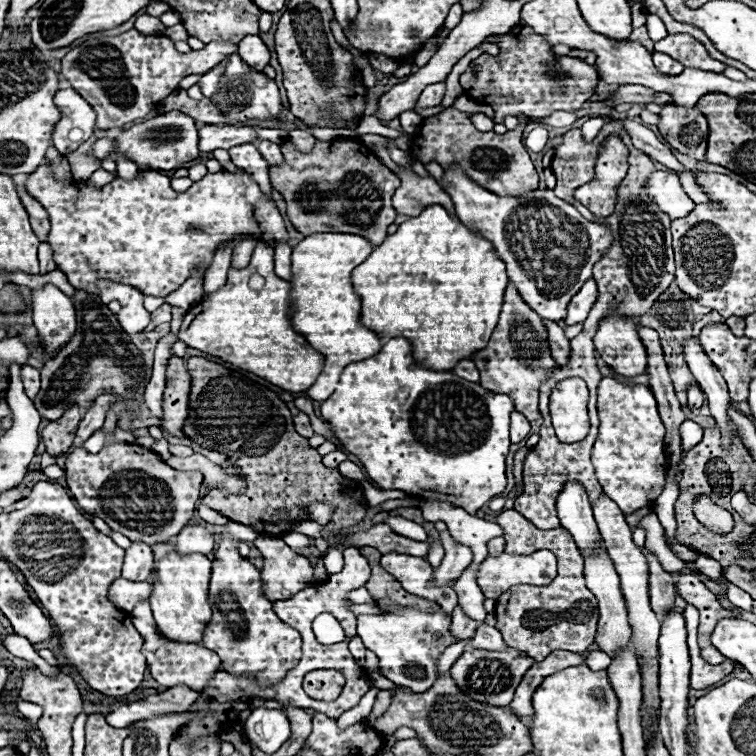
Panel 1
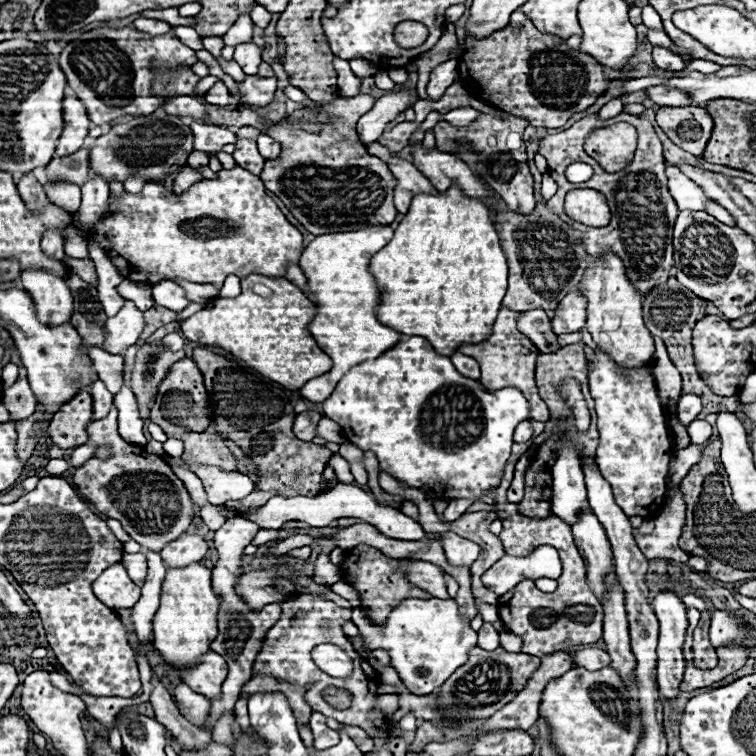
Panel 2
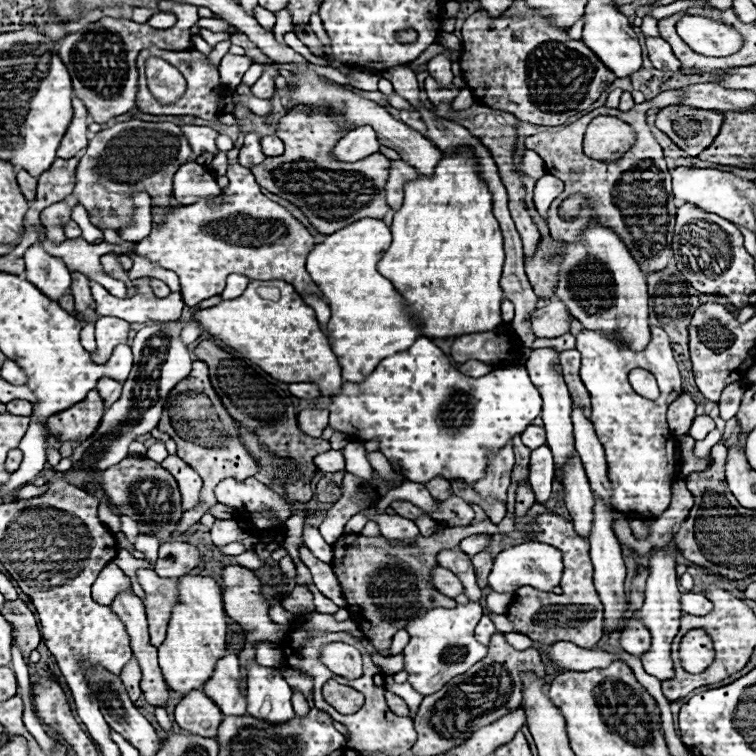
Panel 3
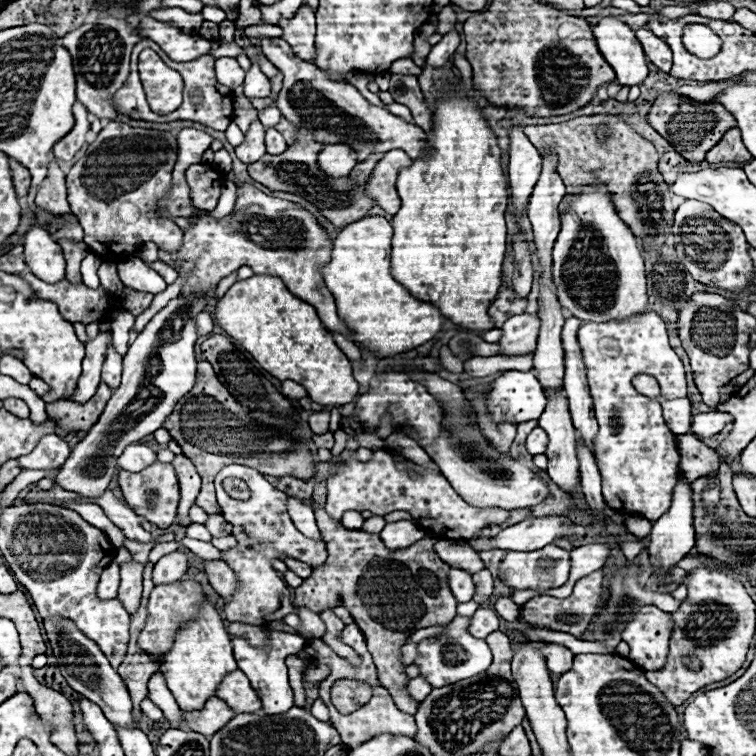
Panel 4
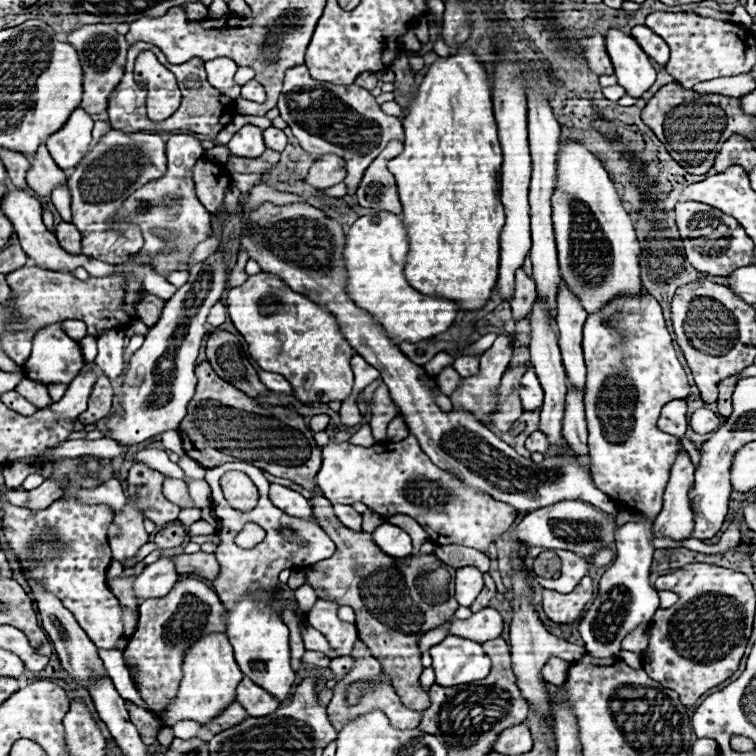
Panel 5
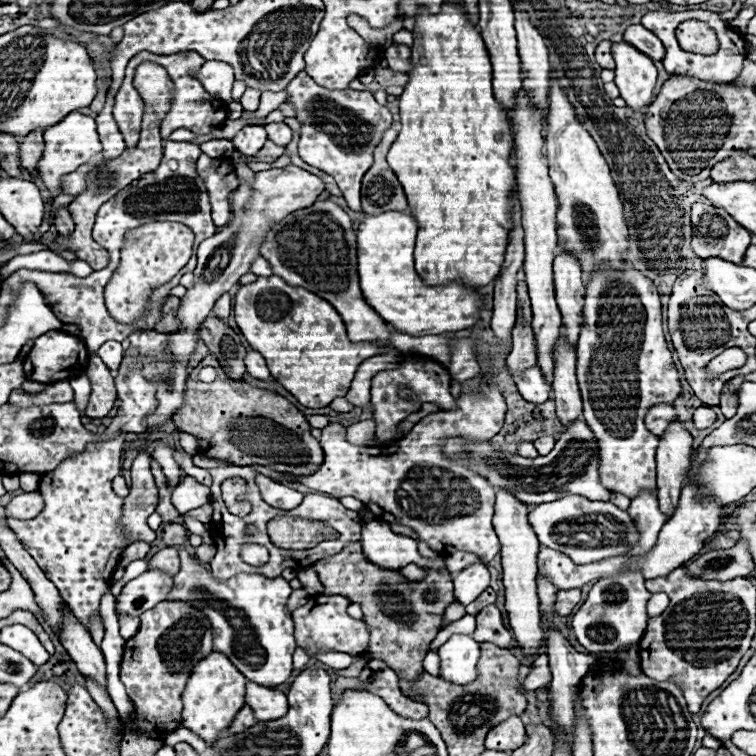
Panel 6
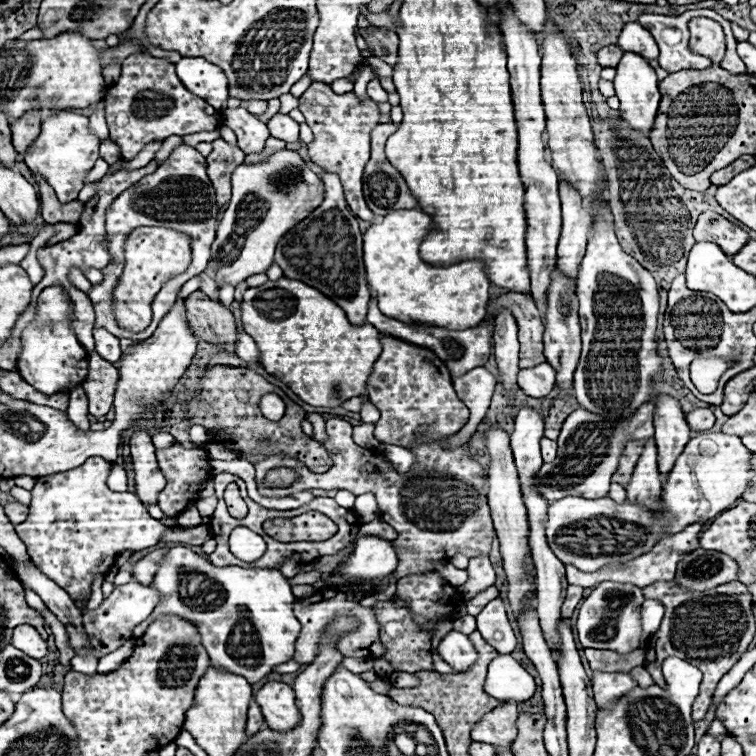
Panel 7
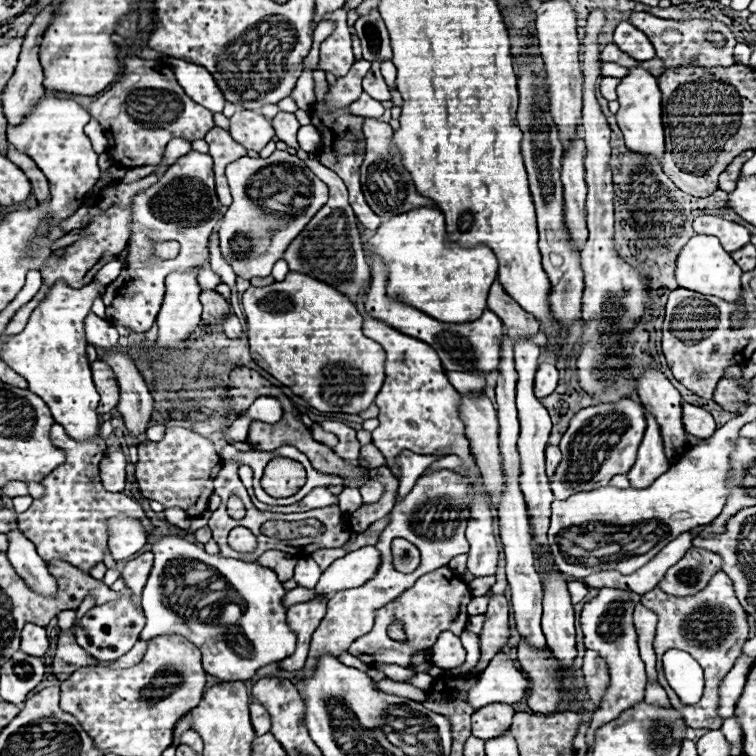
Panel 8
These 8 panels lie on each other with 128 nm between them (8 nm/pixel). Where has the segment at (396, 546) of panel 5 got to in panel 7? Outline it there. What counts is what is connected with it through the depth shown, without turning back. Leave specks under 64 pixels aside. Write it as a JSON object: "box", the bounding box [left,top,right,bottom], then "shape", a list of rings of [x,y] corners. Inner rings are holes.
{"box":[336,536,468,586],"shape":[[[364,536],[358,540],[354,552],[336,574],[346,580],[380,580],[394,572],[396,564],[398,556],[388,540]],[[448,560],[438,562],[438,564],[436,564],[436,572],[440,572],[452,586],[462,586],[462,584],[468,580],[466,570],[458,570],[458,568],[454,568]]]}

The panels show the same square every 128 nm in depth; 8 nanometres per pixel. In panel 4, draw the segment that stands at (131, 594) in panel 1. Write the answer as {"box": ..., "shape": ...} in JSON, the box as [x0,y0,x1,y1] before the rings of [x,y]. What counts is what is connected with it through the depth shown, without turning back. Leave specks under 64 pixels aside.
{"box":[98,562,120,600],"shape":[[[112,562],[100,576],[100,584],[98,584],[98,596],[108,600],[108,598],[116,598],[118,592],[118,584],[120,584],[120,564]]]}

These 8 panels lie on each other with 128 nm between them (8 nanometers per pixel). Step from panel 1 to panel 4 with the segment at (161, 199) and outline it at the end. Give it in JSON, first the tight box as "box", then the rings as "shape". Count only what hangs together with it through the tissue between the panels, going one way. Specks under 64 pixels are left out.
{"box":[158,184,352,336],"shape":[[[252,184],[238,186],[236,208],[230,216],[216,222],[208,214],[200,214],[190,224],[190,230],[184,230],[184,246],[178,252],[158,252],[160,260],[170,266],[174,266],[174,260],[182,260],[182,268],[178,268],[180,274],[192,270],[182,292],[212,290],[230,272],[240,266],[250,266],[254,274],[282,278],[294,296],[316,308],[320,320],[330,332],[352,336],[350,328],[346,328],[344,320],[338,316],[334,296],[322,278],[322,266],[330,262],[330,254],[332,238],[308,210],[300,204],[266,196]]]}

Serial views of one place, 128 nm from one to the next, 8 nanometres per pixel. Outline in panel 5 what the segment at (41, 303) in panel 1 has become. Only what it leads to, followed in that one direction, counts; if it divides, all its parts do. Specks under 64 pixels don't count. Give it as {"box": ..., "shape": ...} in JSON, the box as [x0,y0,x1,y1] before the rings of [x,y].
{"box":[2,188,114,277],"shape":[[[10,188],[10,190],[6,192],[6,196],[2,198],[2,210],[4,210],[4,214],[10,218],[10,222],[14,224],[14,230],[16,230],[16,234],[18,234],[18,238],[20,238],[20,244],[22,244],[24,252],[26,252],[28,258],[32,258],[40,268],[44,268],[44,270],[54,270],[54,272],[64,272],[64,270],[70,272],[70,270],[74,270],[76,266],[84,266],[91,276],[96,277],[109,276],[112,273],[114,269],[113,265],[94,259],[88,260],[86,256],[70,256],[70,254],[66,254],[66,252],[60,248],[58,240],[54,242],[54,236],[46,230],[46,226],[44,226],[44,222],[42,222],[42,204],[40,204],[40,200],[38,200],[36,196],[30,196],[26,190]]]}

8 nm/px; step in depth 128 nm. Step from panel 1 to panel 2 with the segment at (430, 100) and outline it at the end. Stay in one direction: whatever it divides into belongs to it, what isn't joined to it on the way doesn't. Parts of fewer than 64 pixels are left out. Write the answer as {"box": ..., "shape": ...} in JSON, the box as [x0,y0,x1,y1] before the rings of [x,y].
{"box":[428,60,456,100],"shape":[[[446,60],[442,64],[438,64],[432,72],[430,72],[430,82],[428,82],[428,96],[432,100],[438,100],[444,90],[454,82],[456,78],[456,60]]]}

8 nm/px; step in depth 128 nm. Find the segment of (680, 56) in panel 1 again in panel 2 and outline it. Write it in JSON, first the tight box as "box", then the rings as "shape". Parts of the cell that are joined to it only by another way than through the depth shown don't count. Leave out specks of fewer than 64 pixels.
{"box":[648,28,678,52],"shape":[[[650,28],[650,30],[648,30],[648,40],[650,40],[654,46],[664,46],[664,48],[670,48],[672,52],[678,52],[676,46],[674,46],[674,42],[666,36],[664,30],[654,30],[654,28]]]}

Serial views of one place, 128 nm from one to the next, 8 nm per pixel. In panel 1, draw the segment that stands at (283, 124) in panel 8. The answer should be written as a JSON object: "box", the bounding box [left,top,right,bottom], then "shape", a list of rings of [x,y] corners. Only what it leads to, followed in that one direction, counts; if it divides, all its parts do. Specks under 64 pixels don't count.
{"box":[258,140,282,164],"shape":[[[264,140],[258,144],[258,150],[264,156],[264,160],[268,160],[268,164],[280,164],[282,162],[282,152],[280,152],[278,144]]]}

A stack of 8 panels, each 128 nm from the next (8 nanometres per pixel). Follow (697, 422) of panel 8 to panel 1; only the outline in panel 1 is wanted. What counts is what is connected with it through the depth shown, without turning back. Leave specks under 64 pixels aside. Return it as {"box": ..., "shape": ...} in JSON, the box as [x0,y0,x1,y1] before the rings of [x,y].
{"box":[680,420,704,450],"shape":[[[686,420],[680,426],[680,436],[682,436],[684,450],[690,450],[694,444],[698,444],[702,440],[702,434],[704,434],[704,428],[700,424],[696,424],[694,420]]]}

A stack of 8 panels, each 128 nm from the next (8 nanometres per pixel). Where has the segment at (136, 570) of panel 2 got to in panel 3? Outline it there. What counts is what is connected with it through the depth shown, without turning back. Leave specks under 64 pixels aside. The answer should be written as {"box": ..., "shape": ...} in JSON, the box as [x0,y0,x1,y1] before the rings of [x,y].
{"box":[138,570,180,646],"shape":[[[140,570],[138,580],[146,590],[146,616],[148,616],[148,630],[150,630],[150,644],[160,646],[166,636],[168,620],[172,608],[180,602],[178,594],[178,580],[174,578],[160,578],[154,570]]]}

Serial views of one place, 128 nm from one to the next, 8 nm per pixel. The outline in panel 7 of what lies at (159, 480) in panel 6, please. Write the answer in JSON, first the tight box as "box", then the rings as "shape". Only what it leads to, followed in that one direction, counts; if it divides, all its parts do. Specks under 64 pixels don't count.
{"box":[156,442,212,516],"shape":[[[174,442],[170,448],[156,450],[156,458],[158,458],[160,470],[168,480],[166,488],[158,494],[158,506],[166,516],[176,516],[188,508],[188,504],[198,496],[202,482],[212,476],[208,452],[204,448],[184,448],[180,442]]]}

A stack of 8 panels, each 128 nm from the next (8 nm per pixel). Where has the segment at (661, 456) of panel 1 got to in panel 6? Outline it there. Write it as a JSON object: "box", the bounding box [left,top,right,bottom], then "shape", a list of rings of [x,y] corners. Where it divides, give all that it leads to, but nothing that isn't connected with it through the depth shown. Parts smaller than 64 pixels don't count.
{"box":[576,262,682,498],"shape":[[[624,262],[622,270],[602,266],[586,280],[586,296],[582,308],[582,328],[576,344],[578,350],[578,386],[582,394],[582,416],[594,430],[600,448],[600,482],[610,492],[622,492],[634,498],[642,488],[656,490],[656,448],[658,436],[652,436],[644,426],[646,410],[654,404],[672,404],[682,386],[678,382],[678,370],[672,360],[672,352],[666,346],[662,320],[660,320],[660,294],[650,278],[636,270],[630,262]]]}

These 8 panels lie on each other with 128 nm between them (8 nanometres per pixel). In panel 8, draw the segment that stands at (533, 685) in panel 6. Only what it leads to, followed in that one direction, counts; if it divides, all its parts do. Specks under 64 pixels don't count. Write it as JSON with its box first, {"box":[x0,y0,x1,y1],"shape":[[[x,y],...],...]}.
{"box":[468,652,530,710],"shape":[[[498,652],[490,660],[488,668],[478,676],[476,684],[468,688],[468,702],[474,710],[494,702],[514,704],[526,698],[528,688],[530,682],[526,674],[522,674],[514,660],[510,660],[504,652]]]}

